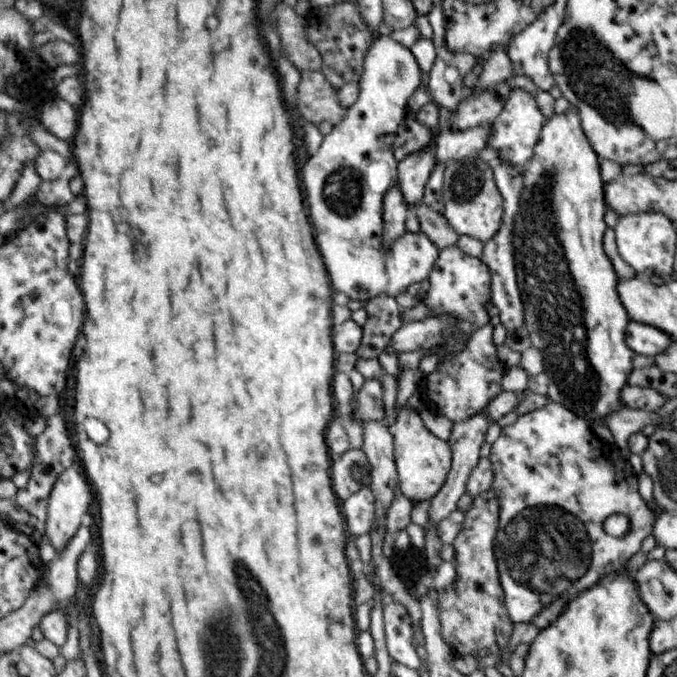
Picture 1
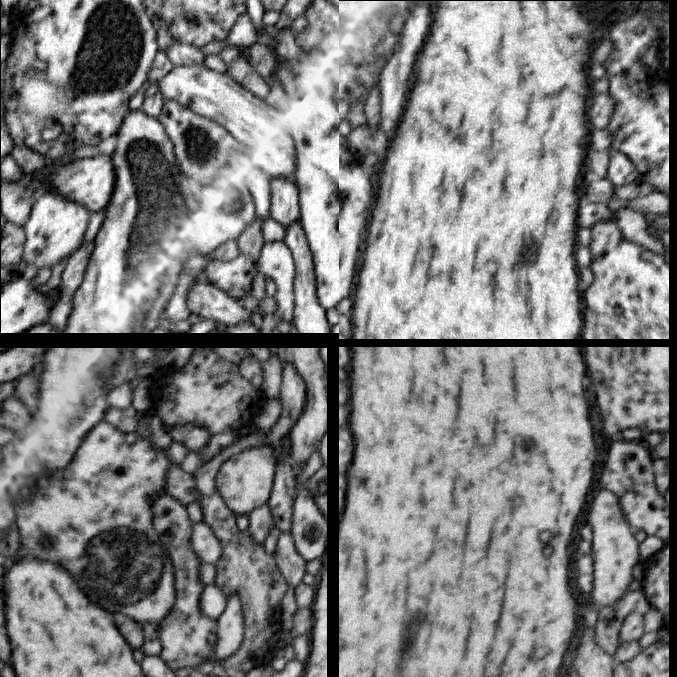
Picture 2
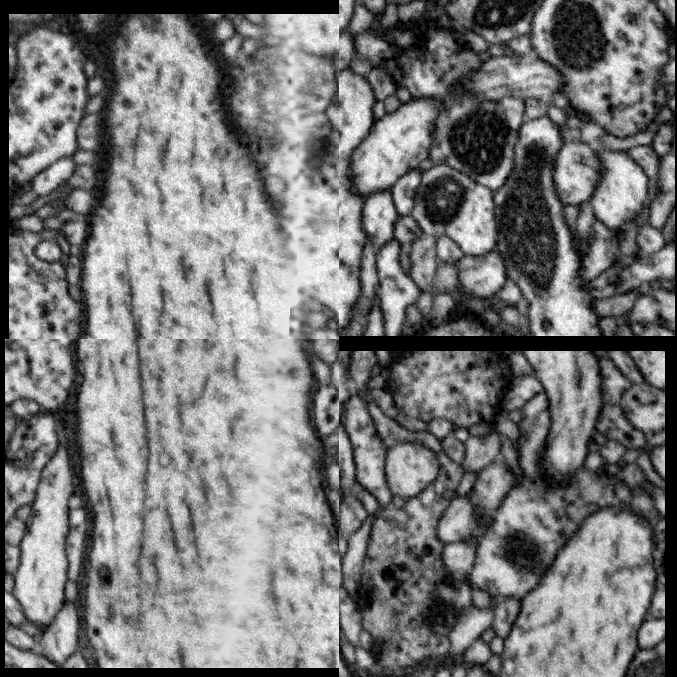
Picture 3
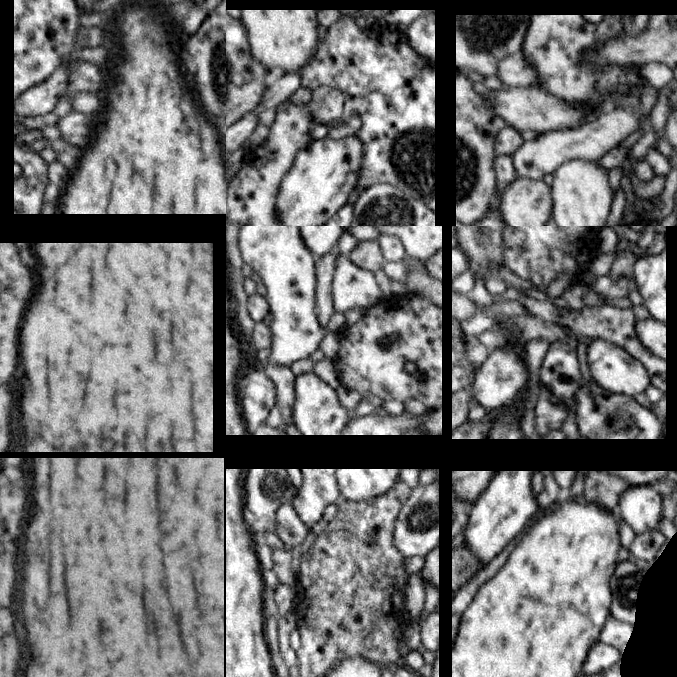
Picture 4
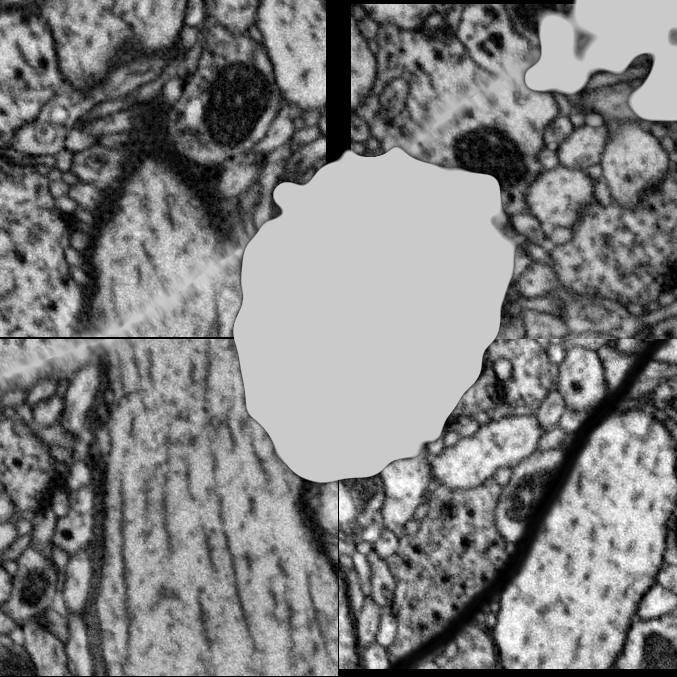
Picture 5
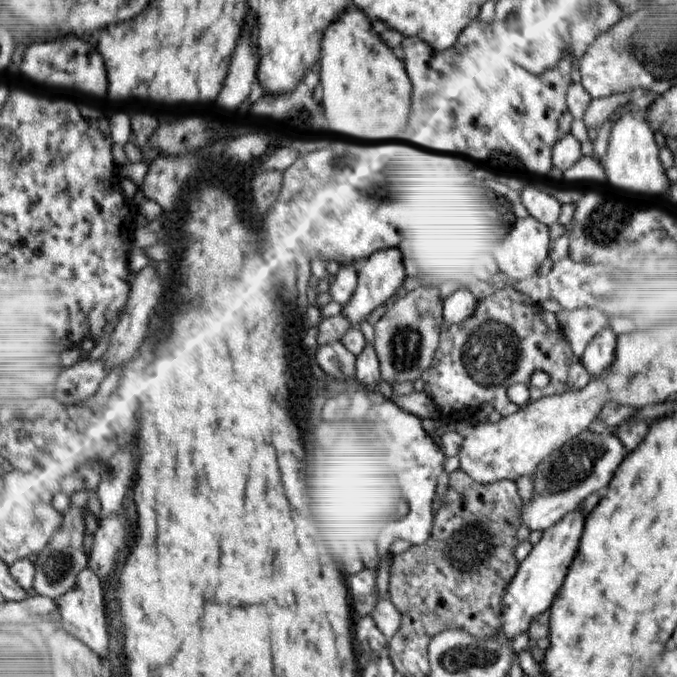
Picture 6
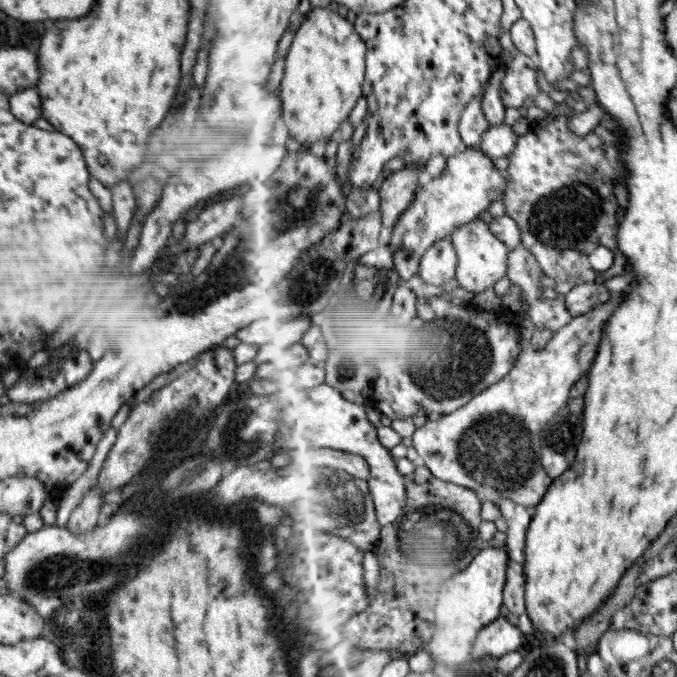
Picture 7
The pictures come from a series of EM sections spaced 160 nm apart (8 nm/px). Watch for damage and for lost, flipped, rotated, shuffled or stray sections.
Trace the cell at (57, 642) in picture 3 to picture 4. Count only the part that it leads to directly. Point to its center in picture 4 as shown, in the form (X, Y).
(5, 577)

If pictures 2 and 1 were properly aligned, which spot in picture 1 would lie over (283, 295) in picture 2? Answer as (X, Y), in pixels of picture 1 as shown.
(404, 297)

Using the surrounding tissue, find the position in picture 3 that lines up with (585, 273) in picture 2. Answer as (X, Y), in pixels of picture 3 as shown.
(70, 287)

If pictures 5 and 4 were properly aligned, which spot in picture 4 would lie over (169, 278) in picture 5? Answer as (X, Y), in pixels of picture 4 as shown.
(129, 265)

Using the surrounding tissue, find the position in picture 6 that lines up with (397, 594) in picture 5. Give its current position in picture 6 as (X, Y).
(410, 591)

